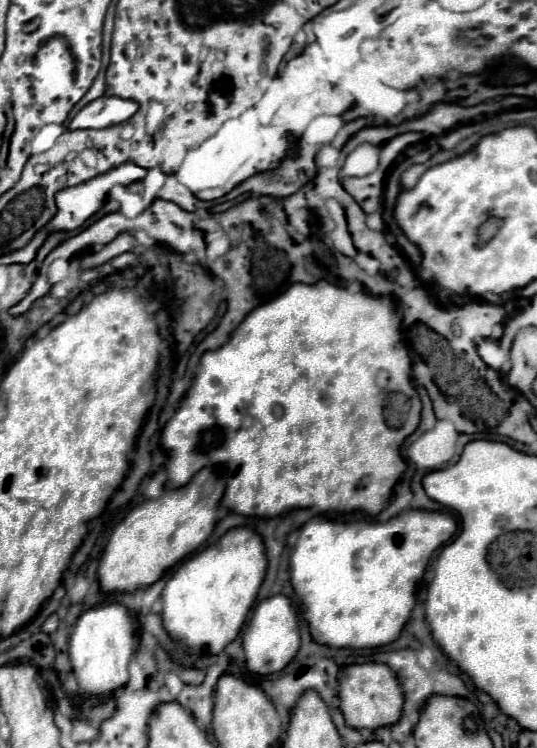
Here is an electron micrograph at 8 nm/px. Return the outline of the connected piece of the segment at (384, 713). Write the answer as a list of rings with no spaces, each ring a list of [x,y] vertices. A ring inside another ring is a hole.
[[[365,663],[365,665],[349,665],[339,673],[339,699],[341,713],[345,723],[353,729],[379,729],[395,725],[401,717],[403,707],[403,691],[395,673],[383,663]]]

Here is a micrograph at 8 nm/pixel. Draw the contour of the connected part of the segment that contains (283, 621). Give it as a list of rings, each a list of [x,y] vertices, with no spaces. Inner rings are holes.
[[[273,595],[259,601],[253,609],[251,621],[243,631],[243,651],[247,669],[259,675],[271,675],[281,671],[299,649],[299,623],[291,601],[285,595]]]

